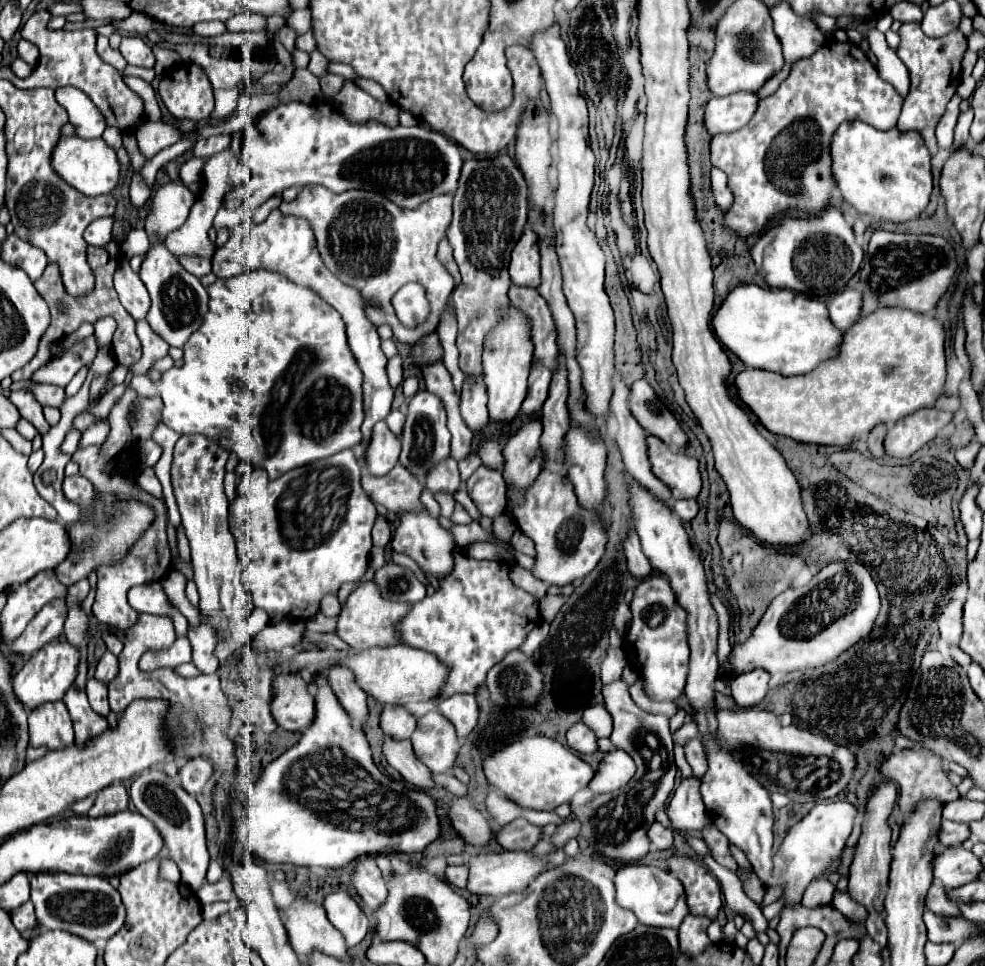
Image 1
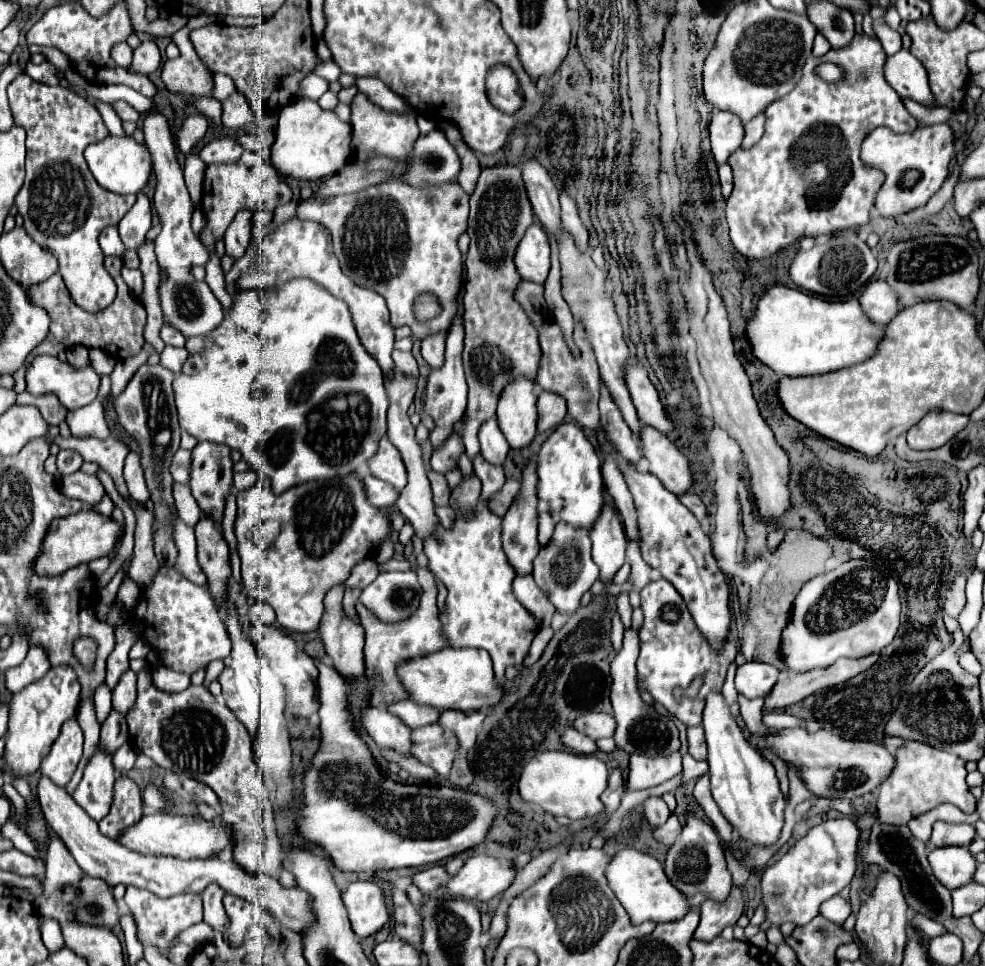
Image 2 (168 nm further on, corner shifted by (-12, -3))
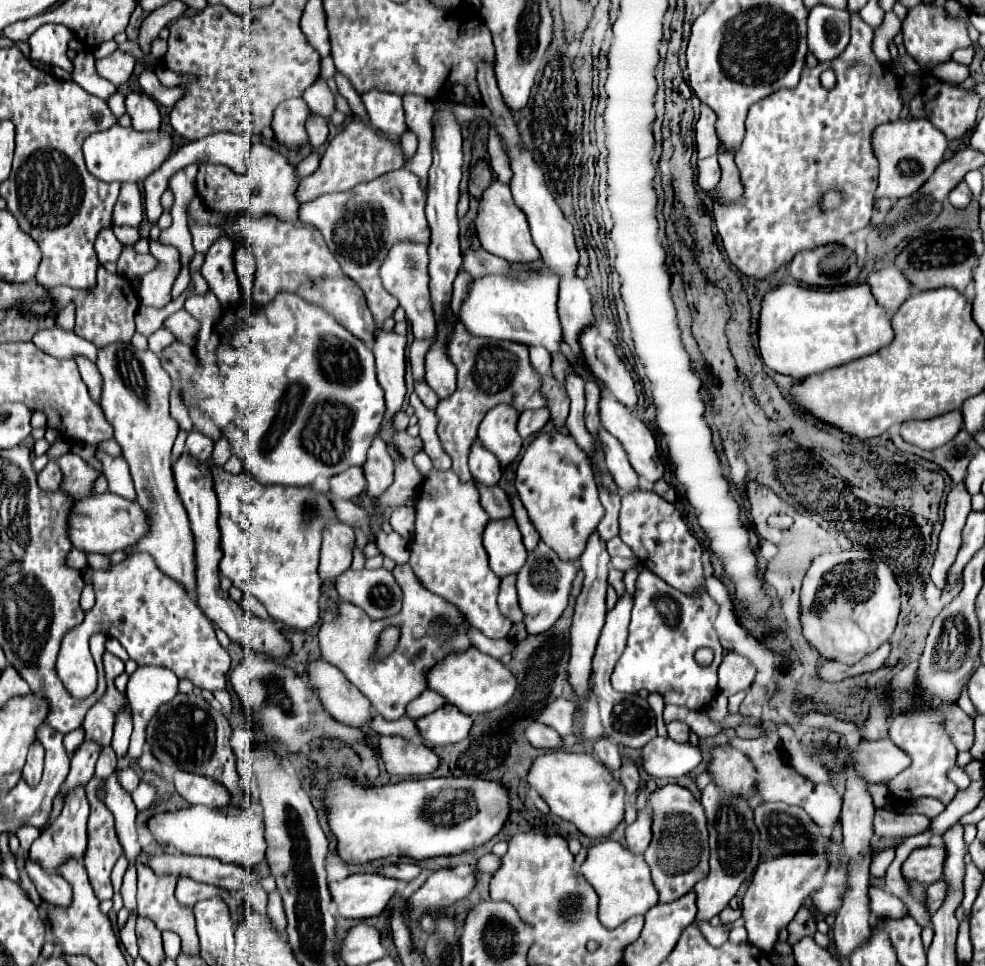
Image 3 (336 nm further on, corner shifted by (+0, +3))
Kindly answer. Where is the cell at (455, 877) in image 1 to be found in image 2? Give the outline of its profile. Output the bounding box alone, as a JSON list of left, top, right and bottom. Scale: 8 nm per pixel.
[413,866,453,894]

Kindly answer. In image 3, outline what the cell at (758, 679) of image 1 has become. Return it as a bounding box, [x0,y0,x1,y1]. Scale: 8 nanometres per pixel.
[719,652,755,696]

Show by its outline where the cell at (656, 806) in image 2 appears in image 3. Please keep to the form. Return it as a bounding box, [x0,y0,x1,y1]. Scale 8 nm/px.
[621,756,641,794]

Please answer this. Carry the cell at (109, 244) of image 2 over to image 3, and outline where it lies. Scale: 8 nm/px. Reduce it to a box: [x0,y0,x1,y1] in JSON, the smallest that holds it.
[95,228,123,264]

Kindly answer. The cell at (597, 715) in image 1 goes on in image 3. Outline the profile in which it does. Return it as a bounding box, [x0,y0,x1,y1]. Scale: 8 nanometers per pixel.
[535,698,575,736]

